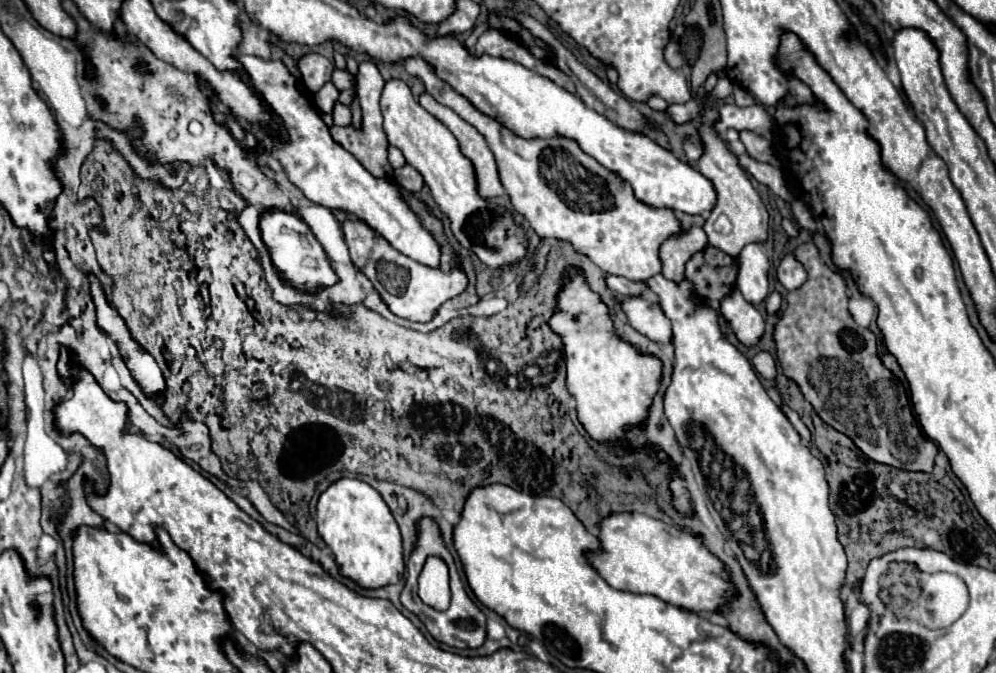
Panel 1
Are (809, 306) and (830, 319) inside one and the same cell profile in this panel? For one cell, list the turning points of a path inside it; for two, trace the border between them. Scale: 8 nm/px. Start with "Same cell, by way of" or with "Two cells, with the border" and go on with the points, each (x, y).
Same cell, by way of (817, 313)

